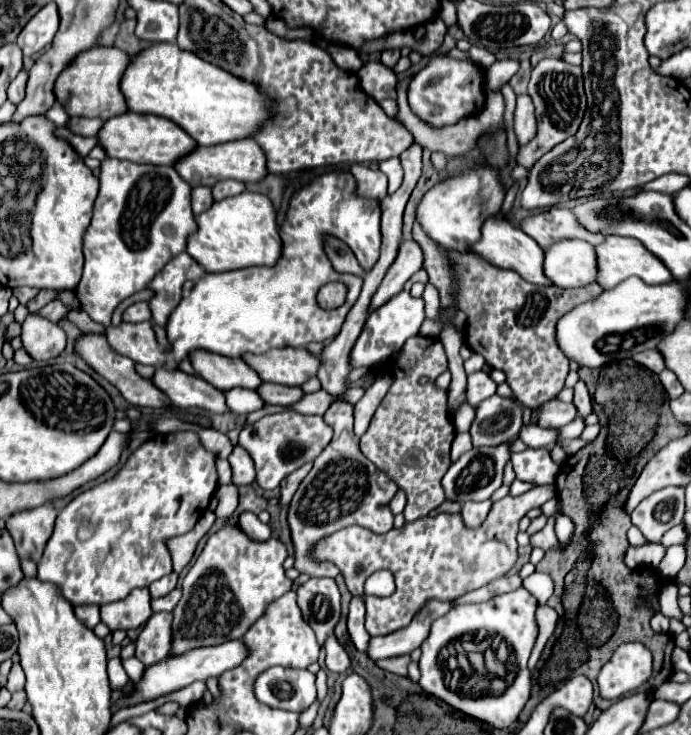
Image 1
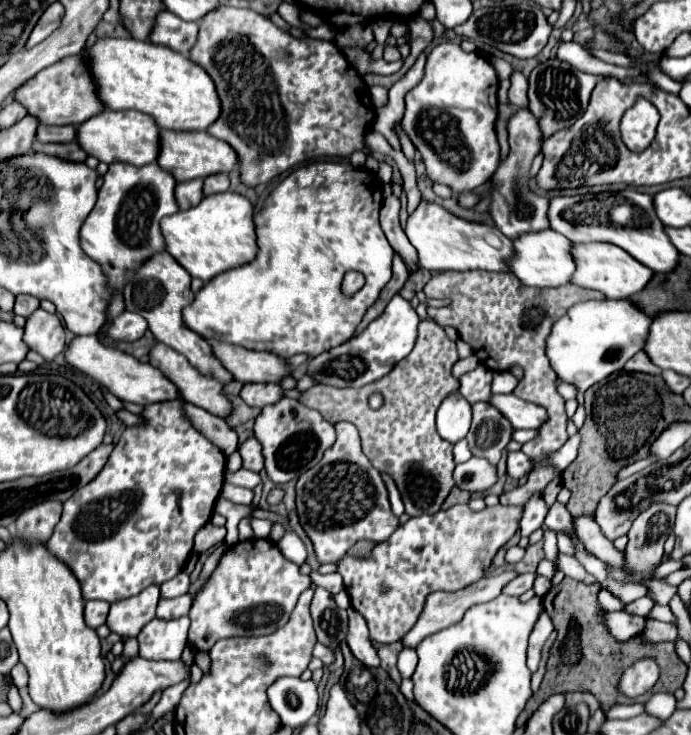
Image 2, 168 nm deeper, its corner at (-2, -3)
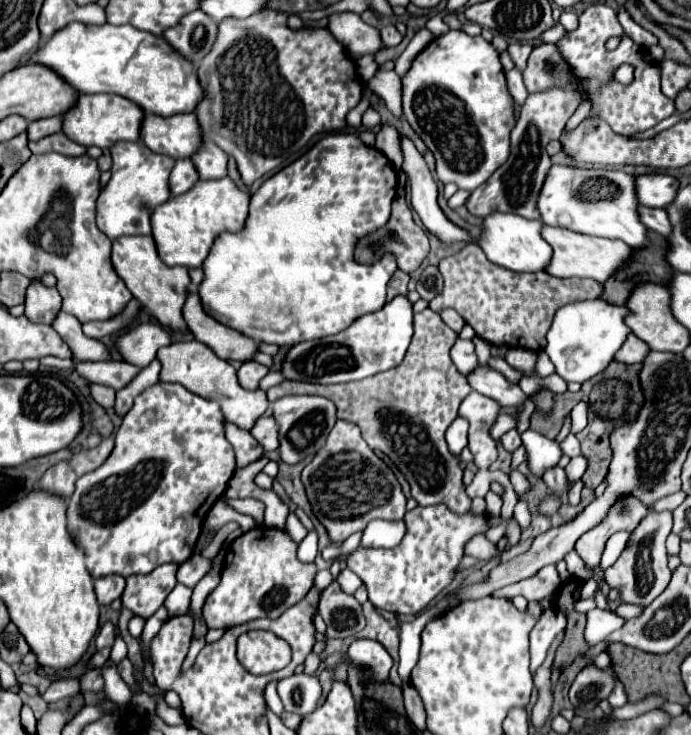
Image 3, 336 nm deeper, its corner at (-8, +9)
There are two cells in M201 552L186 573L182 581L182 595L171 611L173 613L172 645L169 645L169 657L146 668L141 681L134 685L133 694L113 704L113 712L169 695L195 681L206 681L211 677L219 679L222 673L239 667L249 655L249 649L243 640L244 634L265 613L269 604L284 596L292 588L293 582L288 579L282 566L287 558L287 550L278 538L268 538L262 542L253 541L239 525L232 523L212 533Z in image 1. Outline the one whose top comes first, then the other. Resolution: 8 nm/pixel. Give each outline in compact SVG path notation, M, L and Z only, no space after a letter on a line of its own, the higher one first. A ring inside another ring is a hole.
M236 523L224 525L212 533L206 547L202 549L194 565L182 581L182 595L174 606L172 621L172 645L169 645L169 657L186 653L190 649L216 646L225 641L243 639L252 624L265 613L267 606L290 591L293 582L285 574L284 563L287 558L285 545L277 538L265 541L253 541Z
M243 639L225 641L216 646L205 648L190 649L186 653L178 654L178 656L168 657L155 665L145 669L143 678L138 684L135 684L133 694L125 699L119 700L117 704L112 705L112 711L120 710L123 707L135 705L137 703L151 701L160 698L174 691L179 691L195 681L206 681L211 677L219 679L222 673L228 672L240 664L248 657L249 649L245 645Z

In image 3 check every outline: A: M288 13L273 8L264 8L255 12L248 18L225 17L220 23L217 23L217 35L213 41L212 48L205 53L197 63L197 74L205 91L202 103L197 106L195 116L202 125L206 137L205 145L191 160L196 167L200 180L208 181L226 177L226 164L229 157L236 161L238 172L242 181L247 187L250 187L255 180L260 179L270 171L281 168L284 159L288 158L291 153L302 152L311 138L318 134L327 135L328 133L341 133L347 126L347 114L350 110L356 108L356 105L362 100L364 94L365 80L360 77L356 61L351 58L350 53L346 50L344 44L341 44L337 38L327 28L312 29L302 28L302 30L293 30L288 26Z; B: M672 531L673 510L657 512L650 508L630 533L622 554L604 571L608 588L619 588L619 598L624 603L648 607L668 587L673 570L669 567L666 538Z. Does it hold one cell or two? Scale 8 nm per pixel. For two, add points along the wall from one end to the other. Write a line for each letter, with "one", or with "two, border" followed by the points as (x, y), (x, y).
A: two, border (206, 139), (211, 139), (229, 156)
B: one

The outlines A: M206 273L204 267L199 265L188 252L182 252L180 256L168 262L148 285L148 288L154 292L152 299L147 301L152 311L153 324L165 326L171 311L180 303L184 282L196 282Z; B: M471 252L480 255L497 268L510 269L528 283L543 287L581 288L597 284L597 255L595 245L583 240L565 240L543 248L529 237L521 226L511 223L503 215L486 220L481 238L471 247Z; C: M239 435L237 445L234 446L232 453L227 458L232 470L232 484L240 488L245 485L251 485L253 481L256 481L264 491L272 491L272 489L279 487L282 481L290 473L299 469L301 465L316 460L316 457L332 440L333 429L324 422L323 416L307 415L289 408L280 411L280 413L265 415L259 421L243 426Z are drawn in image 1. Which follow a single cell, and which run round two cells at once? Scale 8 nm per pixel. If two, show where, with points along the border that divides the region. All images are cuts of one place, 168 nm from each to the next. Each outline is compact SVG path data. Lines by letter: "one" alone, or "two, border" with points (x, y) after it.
A: one
B: two, border (545, 248), (542, 265), (543, 272), (553, 285)
C: two, border (237, 445), (239, 444), (251, 458), (254, 466), (255, 480)

